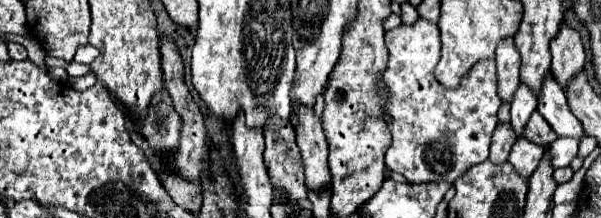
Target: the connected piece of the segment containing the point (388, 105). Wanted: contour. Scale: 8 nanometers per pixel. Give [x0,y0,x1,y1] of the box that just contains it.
[380,19,502,183]

